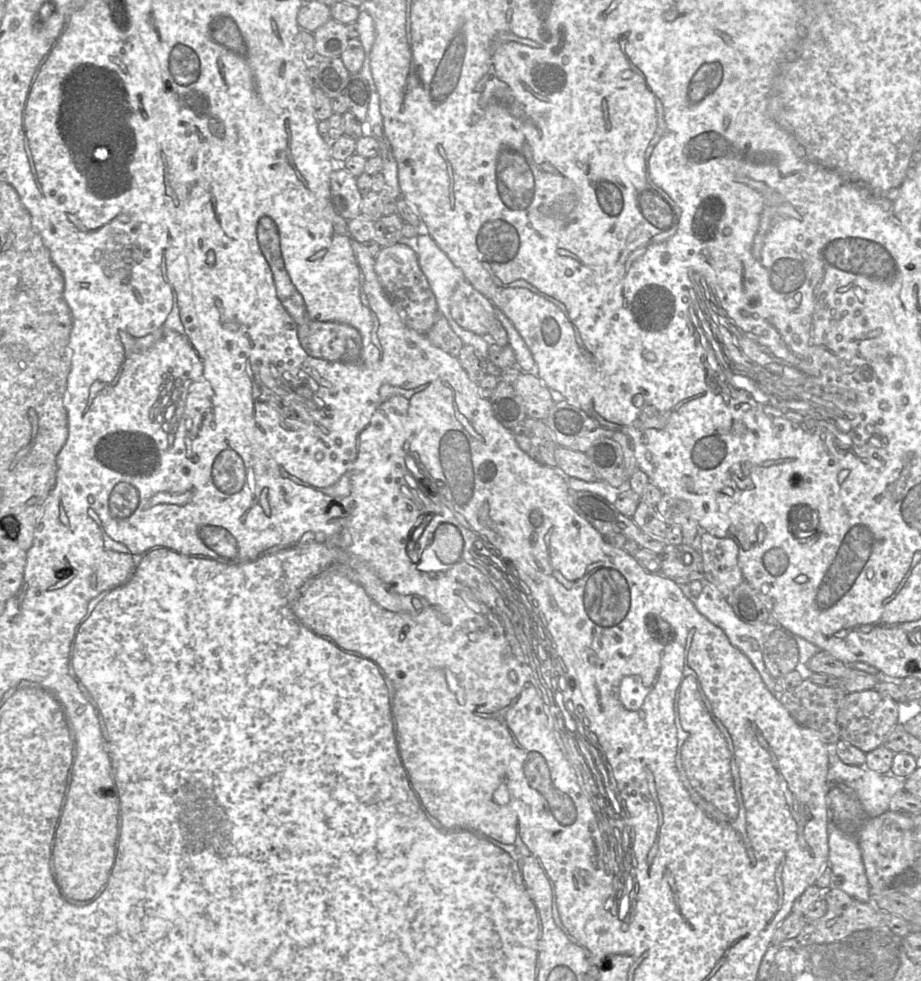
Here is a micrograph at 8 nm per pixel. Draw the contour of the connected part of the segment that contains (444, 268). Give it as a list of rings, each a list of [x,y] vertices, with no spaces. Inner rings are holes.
[[[424,230],[417,235],[417,256],[435,296],[437,311],[443,316],[451,315],[450,299],[459,282],[466,280],[463,272]]]

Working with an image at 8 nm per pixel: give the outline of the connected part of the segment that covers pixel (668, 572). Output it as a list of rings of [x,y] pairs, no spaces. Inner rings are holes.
[[[666,544],[661,557],[661,574],[678,585],[704,580],[703,557],[696,544]]]

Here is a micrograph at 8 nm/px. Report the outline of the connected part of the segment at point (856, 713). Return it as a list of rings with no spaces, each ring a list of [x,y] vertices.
[[[874,688],[847,693],[837,714],[840,740],[843,740],[865,753],[883,745],[886,736],[898,723],[898,702]]]

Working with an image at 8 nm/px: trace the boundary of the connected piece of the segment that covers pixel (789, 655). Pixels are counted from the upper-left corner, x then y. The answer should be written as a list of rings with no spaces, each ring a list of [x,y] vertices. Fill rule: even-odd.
[[[777,627],[764,643],[763,659],[766,669],[775,678],[784,677],[799,667],[799,648],[794,634]]]

